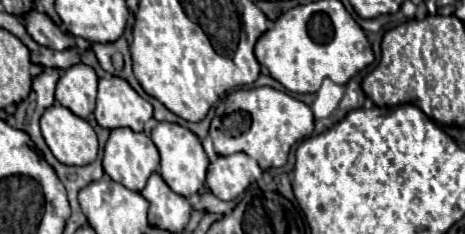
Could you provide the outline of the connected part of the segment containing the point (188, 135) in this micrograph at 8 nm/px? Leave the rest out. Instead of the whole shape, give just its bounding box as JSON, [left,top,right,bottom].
[151,123,209,197]

